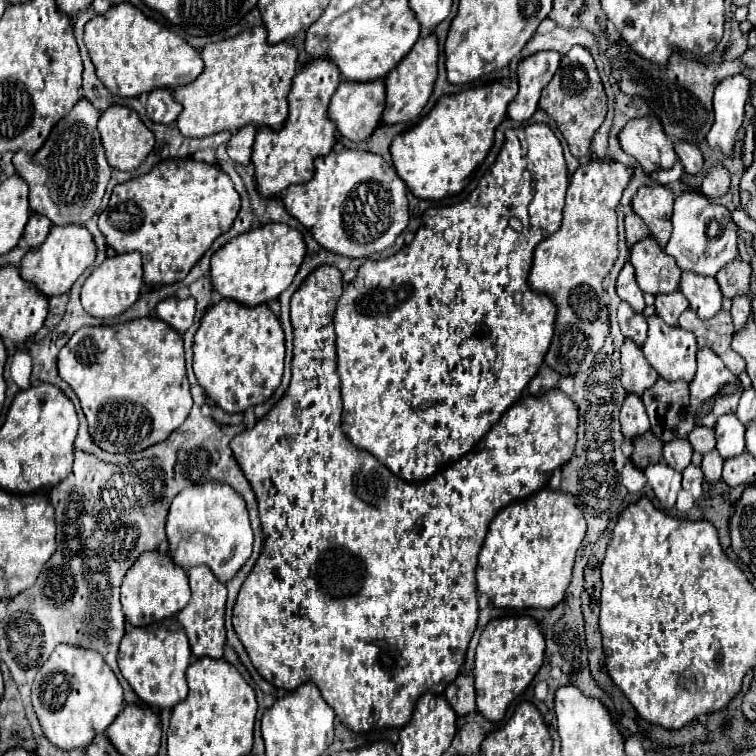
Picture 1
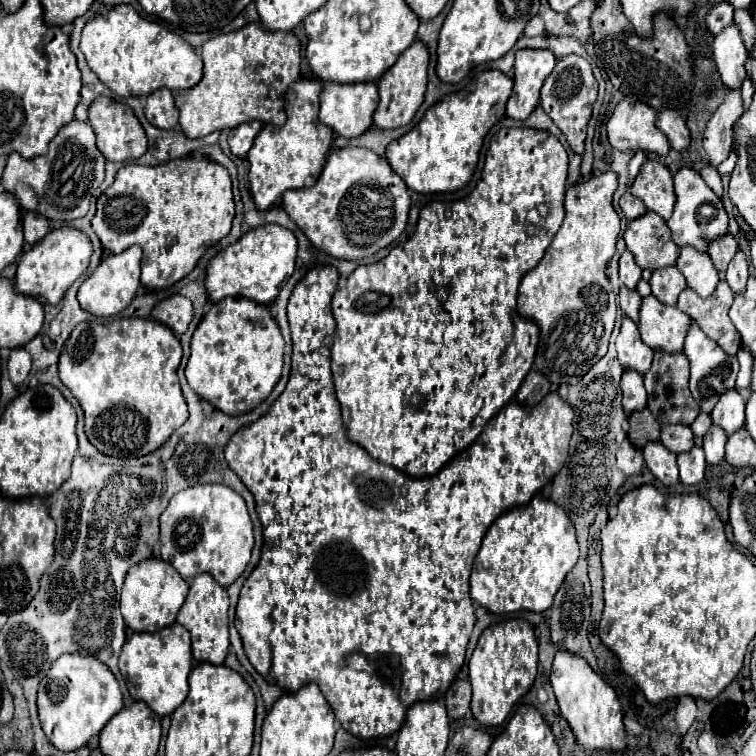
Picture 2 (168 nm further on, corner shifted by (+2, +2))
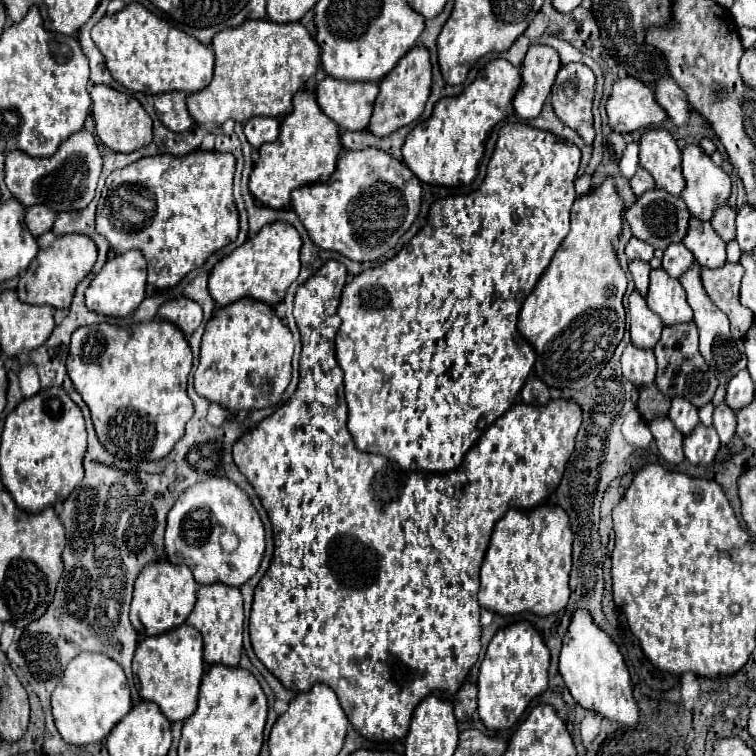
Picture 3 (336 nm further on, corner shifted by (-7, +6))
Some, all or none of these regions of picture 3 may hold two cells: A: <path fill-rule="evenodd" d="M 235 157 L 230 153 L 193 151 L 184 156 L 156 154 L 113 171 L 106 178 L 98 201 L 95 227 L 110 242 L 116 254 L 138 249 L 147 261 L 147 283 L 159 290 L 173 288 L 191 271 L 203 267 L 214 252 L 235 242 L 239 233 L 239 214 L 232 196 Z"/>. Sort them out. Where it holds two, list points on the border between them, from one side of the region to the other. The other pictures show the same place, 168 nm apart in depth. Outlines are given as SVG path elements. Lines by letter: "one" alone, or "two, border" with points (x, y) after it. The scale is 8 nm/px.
A: one

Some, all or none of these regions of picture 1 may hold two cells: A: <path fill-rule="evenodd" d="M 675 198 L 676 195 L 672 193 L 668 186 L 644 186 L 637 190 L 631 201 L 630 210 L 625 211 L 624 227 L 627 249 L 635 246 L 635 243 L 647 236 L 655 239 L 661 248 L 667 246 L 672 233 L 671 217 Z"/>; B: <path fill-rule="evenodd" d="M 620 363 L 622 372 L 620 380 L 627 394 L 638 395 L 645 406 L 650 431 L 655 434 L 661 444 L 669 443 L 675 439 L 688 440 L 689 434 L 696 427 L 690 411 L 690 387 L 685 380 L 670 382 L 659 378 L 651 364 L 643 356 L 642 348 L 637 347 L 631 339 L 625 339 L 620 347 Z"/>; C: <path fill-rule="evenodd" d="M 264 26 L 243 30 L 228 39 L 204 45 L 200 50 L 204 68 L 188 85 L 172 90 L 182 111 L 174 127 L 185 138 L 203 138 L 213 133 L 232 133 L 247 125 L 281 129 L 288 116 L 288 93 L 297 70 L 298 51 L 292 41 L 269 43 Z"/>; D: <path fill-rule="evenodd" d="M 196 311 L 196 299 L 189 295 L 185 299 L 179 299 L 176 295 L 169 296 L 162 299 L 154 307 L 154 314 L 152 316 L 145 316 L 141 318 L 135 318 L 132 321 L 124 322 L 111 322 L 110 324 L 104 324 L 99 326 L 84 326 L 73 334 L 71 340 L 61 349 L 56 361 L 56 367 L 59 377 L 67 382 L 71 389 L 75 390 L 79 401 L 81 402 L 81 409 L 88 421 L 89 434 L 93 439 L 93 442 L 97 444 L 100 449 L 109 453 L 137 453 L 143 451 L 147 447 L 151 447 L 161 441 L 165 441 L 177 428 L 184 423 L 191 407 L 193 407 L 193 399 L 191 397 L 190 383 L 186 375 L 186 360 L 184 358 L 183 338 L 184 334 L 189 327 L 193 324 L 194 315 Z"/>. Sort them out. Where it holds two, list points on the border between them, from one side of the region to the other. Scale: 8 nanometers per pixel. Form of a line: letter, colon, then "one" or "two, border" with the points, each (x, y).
A: two, border (630, 210), (644, 223), (650, 235)
B: two, border (659, 378), (642, 393), (641, 397)
C: one
D: two, border (153, 315), (166, 322), (181, 334)

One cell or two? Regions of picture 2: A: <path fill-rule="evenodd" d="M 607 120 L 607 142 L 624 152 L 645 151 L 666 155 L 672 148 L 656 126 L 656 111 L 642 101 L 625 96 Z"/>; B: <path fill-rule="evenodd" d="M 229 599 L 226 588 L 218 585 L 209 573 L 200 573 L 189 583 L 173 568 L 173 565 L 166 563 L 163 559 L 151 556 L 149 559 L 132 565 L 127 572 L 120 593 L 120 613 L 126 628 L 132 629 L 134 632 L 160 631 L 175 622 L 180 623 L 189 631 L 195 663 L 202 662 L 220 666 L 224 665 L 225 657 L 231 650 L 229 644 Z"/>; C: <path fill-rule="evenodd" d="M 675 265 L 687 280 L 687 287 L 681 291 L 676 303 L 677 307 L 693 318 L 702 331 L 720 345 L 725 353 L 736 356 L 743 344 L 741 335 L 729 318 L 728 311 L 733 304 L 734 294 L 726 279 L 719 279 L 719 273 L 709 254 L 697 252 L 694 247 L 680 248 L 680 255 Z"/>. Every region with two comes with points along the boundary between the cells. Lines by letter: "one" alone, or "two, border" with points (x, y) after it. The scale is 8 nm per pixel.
A: one
B: two, border (189, 583), (187, 594), (176, 614), (176, 621)
C: two, border (719, 279), (715, 289), (706, 297), (699, 295), (687, 286)

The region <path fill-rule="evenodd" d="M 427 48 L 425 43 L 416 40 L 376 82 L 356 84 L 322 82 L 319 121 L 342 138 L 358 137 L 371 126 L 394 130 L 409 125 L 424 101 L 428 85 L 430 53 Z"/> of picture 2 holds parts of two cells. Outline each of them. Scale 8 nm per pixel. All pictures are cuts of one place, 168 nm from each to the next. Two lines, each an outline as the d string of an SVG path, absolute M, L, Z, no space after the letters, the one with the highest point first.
M416 40L412 45L405 49L404 53L397 58L393 66L383 73L381 78L376 81L379 92L377 109L373 114L373 124L378 129L397 129L405 127L413 121L415 113L423 103L425 91L428 83L428 66L430 63L429 50L422 41Z
M322 82L323 90L319 97L319 121L327 125L342 138L354 138L362 135L373 124L373 114L377 109L379 92L376 82L364 82L356 84L338 84Z

